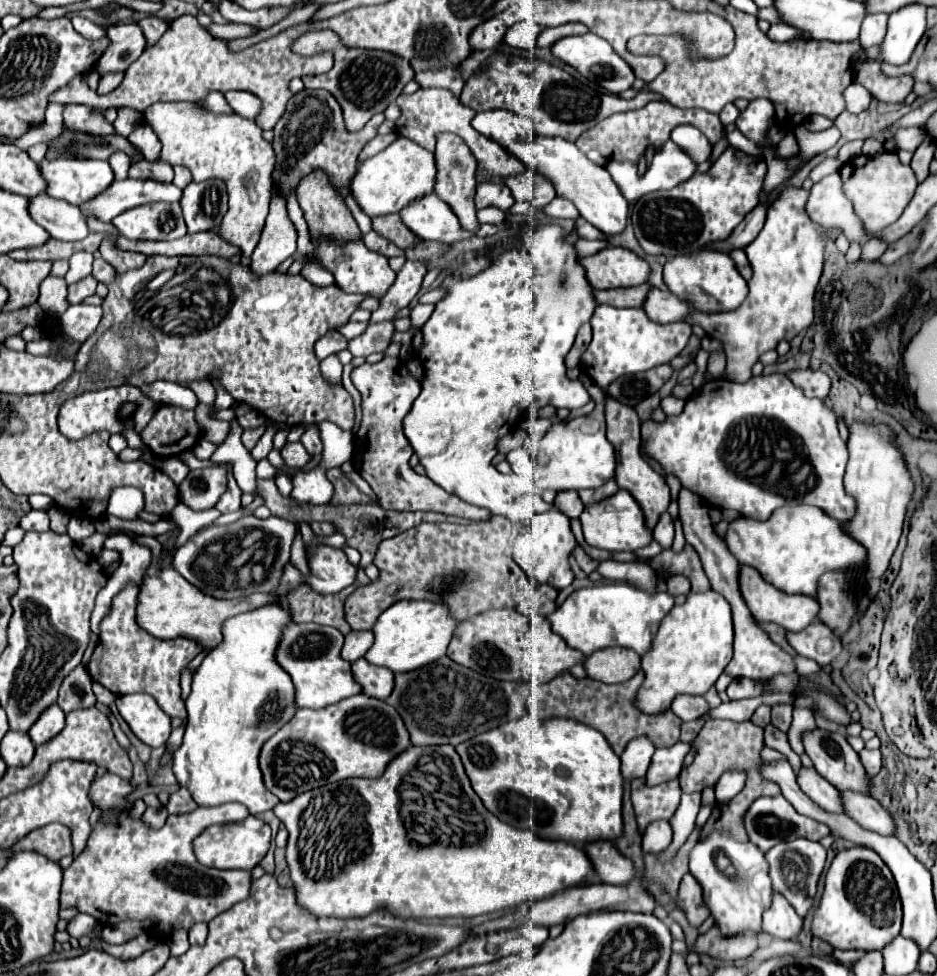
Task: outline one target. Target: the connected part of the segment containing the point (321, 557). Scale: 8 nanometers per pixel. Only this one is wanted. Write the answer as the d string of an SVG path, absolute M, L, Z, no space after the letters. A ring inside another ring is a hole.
M315 547L309 553L309 569L311 573L305 577L305 585L309 585L317 593L339 593L355 581L355 567L347 561L343 549L335 547Z

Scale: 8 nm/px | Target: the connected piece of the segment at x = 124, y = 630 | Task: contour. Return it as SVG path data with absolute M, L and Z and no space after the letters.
M127 585L113 599L111 613L101 623L99 645L93 651L87 671L93 677L93 681L101 683L115 695L147 693L159 703L159 707L169 717L185 719L187 711L185 711L185 703L181 701L179 677L181 677L183 667L187 667L187 663L201 653L201 645L197 645L197 641L191 641L191 639L163 641L163 639L149 635L145 629L141 629L135 619L137 595L139 591L135 589L135 585Z

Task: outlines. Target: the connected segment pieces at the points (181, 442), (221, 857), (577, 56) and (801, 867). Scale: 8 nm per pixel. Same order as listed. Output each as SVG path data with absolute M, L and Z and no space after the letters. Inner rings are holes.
M165 405L155 411L153 421L141 431L141 439L157 457L173 457L199 441L199 423L193 411ZM161 447L169 447L169 453L161 455Z
M247 817L241 823L227 823L227 825L211 825L205 833L201 833L195 841L195 855L197 861L205 867L215 867L215 869L243 869L251 871L261 863L261 859L269 851L269 841L271 841L271 829L265 821L257 817Z
M593 33L563 37L563 39L559 39L551 45L551 53L553 53L553 57L557 57L563 63L577 69L583 77L587 77L589 81L599 83L603 89L607 89L611 93L621 93L621 91L629 89L631 83L635 81L635 75L633 75L631 67L611 49L611 45L605 39L601 39Z
M801 837L795 841L779 843L765 853L765 859L769 863L769 875L773 879L773 891L783 895L791 903L791 907L799 913L799 917L805 917L813 909L817 883L825 867L825 857L827 857L827 851L821 847L821 843L807 841Z

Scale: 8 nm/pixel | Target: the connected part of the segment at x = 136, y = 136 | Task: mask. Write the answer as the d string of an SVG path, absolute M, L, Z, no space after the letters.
M143 123L127 139L131 141L133 147L137 147L141 151L145 161L159 161L159 157L161 157L161 153L159 153L159 139L155 137L153 129L147 123Z

